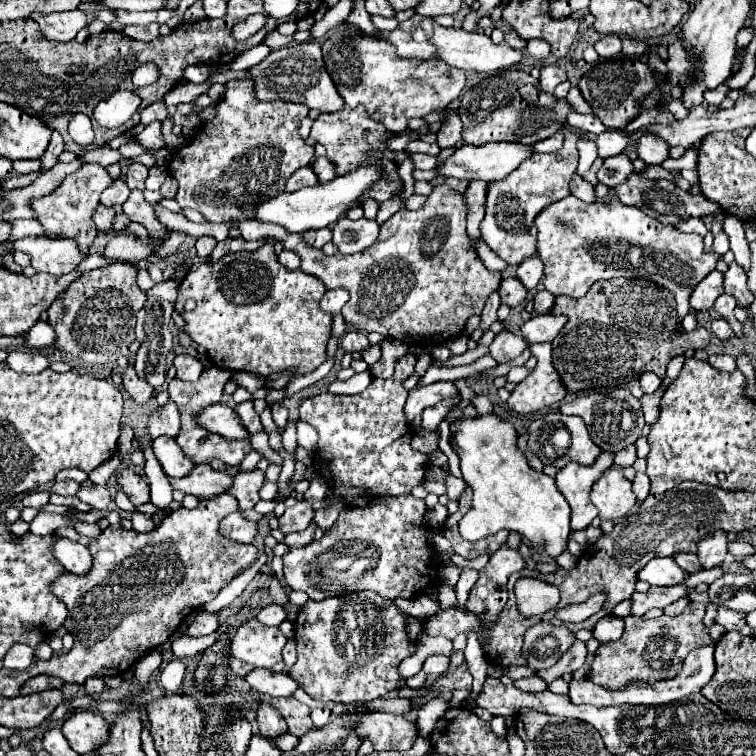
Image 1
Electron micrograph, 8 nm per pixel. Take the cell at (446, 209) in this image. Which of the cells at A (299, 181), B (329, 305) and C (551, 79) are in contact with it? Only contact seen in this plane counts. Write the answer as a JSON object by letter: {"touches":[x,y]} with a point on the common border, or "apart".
{"A":"apart","B":{"touches":[342,289]},"C":"apart"}

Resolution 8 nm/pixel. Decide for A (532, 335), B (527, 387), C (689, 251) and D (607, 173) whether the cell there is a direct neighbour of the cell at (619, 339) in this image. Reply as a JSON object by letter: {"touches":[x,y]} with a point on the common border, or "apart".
{"A":{"touches":[562,326]},"B":{"touches":[556,370]},"C":{"touches":[634,278]},"D":"apart"}

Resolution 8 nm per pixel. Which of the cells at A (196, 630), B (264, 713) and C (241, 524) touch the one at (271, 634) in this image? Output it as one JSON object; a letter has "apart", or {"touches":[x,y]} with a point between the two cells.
{"A":"apart","B":"apart","C":"apart"}

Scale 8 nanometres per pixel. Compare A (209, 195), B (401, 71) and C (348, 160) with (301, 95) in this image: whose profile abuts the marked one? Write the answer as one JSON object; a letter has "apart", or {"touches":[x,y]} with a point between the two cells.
{"A":{"touches":[274,100]},"B":{"touches":[330,76]},"C":{"touches":[332,112]}}

